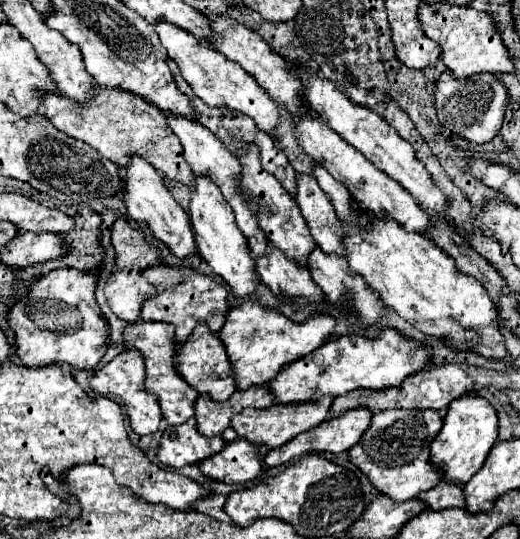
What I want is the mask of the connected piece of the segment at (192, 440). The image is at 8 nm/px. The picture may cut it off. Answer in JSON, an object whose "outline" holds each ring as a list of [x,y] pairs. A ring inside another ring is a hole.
{"outline":[[[190,418],[180,426],[166,426],[164,436],[160,440],[158,458],[166,466],[180,468],[186,464],[200,462],[202,458],[208,458],[224,446],[226,442],[222,436],[202,436],[196,428],[196,420]]]}

